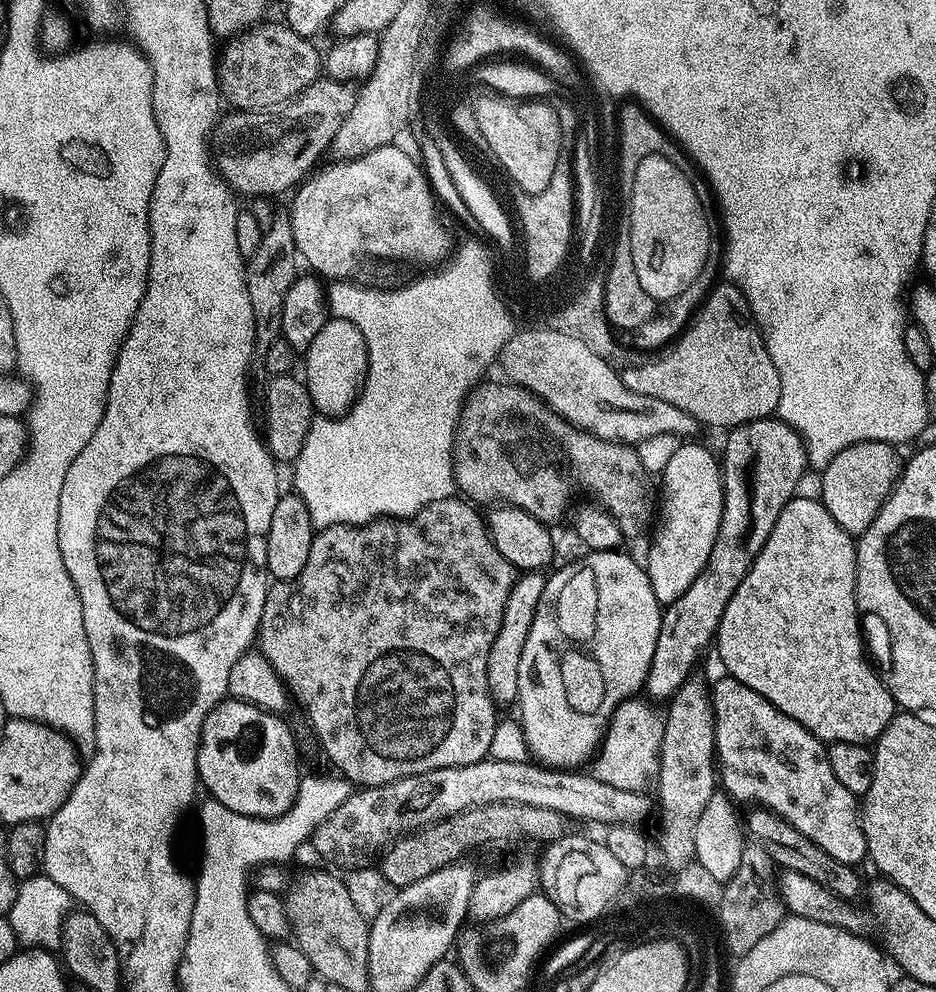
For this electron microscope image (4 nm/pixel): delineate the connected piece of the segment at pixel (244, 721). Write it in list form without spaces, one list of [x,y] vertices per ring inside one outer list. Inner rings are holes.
[[[225,698],[217,704],[206,718],[200,731],[200,749],[196,759],[196,774],[199,783],[213,800],[222,802],[230,810],[247,816],[275,818],[288,811],[294,802],[302,779],[300,764],[296,761],[296,740],[288,729],[283,715],[270,712],[241,700]]]

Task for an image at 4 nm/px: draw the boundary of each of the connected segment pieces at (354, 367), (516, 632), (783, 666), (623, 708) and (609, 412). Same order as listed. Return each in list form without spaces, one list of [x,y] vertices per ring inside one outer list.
[[[329,318],[326,326],[318,330],[314,342],[303,353],[302,379],[308,385],[313,409],[321,417],[339,418],[356,402],[364,387],[364,377],[368,375],[368,351],[366,342],[354,322]]]
[[[543,571],[523,573],[512,588],[510,598],[507,599],[498,638],[494,638],[494,646],[490,646],[490,654],[486,658],[488,693],[497,706],[517,703],[518,662],[522,658],[522,649],[526,646],[526,637],[530,634],[530,626],[534,622],[534,610],[538,610],[538,602],[542,598],[545,579]]]
[[[797,494],[792,497],[778,514],[778,522],[774,522],[774,530],[770,530],[770,538],[766,538],[766,546],[754,558],[746,578],[742,578],[742,586],[734,590],[734,598],[726,606],[726,610],[720,619],[720,625],[714,637],[714,648],[720,651],[720,660],[724,663],[723,671],[729,676],[738,678],[750,690],[762,694],[764,700],[770,701],[782,714],[794,718],[806,730],[810,730],[825,742],[837,740],[838,742],[854,742],[855,744],[871,745],[886,730],[886,726],[897,715],[898,705],[892,698],[892,689],[888,687],[883,679],[876,677],[874,669],[868,665],[868,660],[864,657],[864,640],[860,637],[860,619],[862,613],[856,602],[856,545],[853,537],[849,536],[834,518],[830,518],[828,511],[824,509],[823,503],[819,499],[811,500],[808,496]]]
[[[647,699],[623,700],[608,721],[608,730],[600,741],[599,749],[591,761],[590,774],[606,786],[618,786],[618,790],[644,792],[647,784],[660,774],[660,747],[664,733],[664,717]]]
[[[524,329],[515,333],[508,337],[506,346],[498,357],[498,368],[508,375],[505,377],[511,383],[530,390],[541,400],[545,400],[559,416],[598,438],[635,446],[641,440],[649,440],[664,433],[672,433],[681,438],[691,437],[688,435],[698,428],[695,418],[686,414],[686,410],[682,410],[680,405],[673,401],[650,398],[650,394],[634,394],[634,390],[630,390],[630,386],[622,382],[620,372],[612,369],[610,365],[612,364],[607,359],[594,354],[594,351],[586,346],[586,342],[554,329]]]

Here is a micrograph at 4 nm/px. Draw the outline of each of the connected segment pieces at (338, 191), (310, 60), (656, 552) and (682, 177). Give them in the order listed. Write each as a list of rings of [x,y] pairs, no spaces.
[[[391,143],[378,150],[370,150],[370,154],[360,156],[357,160],[334,162],[314,180],[309,179],[295,189],[296,201],[292,204],[292,212],[290,211],[290,223],[296,251],[299,259],[303,263],[305,260],[315,275],[340,282],[340,272],[348,268],[348,256],[352,256],[352,252],[380,252],[380,256],[416,256],[416,260],[434,260],[438,266],[445,263],[451,252],[453,255],[452,236],[448,233],[447,226],[440,221],[441,209],[424,176],[424,169],[414,159],[412,152],[403,152],[396,147],[395,143]]]
[[[261,23],[253,26],[247,32],[231,37],[228,44],[218,56],[218,79],[220,81],[220,94],[223,103],[229,109],[241,112],[267,112],[279,109],[288,103],[294,96],[305,92],[315,82],[322,72],[322,56],[316,53],[313,41],[306,36],[299,36],[287,23],[280,24]]]
[[[692,442],[681,443],[680,448],[674,450],[662,473],[662,503],[658,508],[658,519],[651,533],[652,545],[648,548],[646,559],[650,586],[661,606],[672,604],[682,598],[686,590],[690,590],[690,582],[698,578],[706,566],[706,558],[710,558],[710,546],[714,546],[714,538],[718,538],[718,526],[722,522],[724,477],[721,461],[717,453],[715,456],[710,449],[688,443]]]
[[[664,156],[642,158],[634,173],[629,216],[634,271],[640,272],[642,287],[657,302],[683,296],[686,286],[698,278],[710,259],[712,228],[704,204],[686,173]]]

